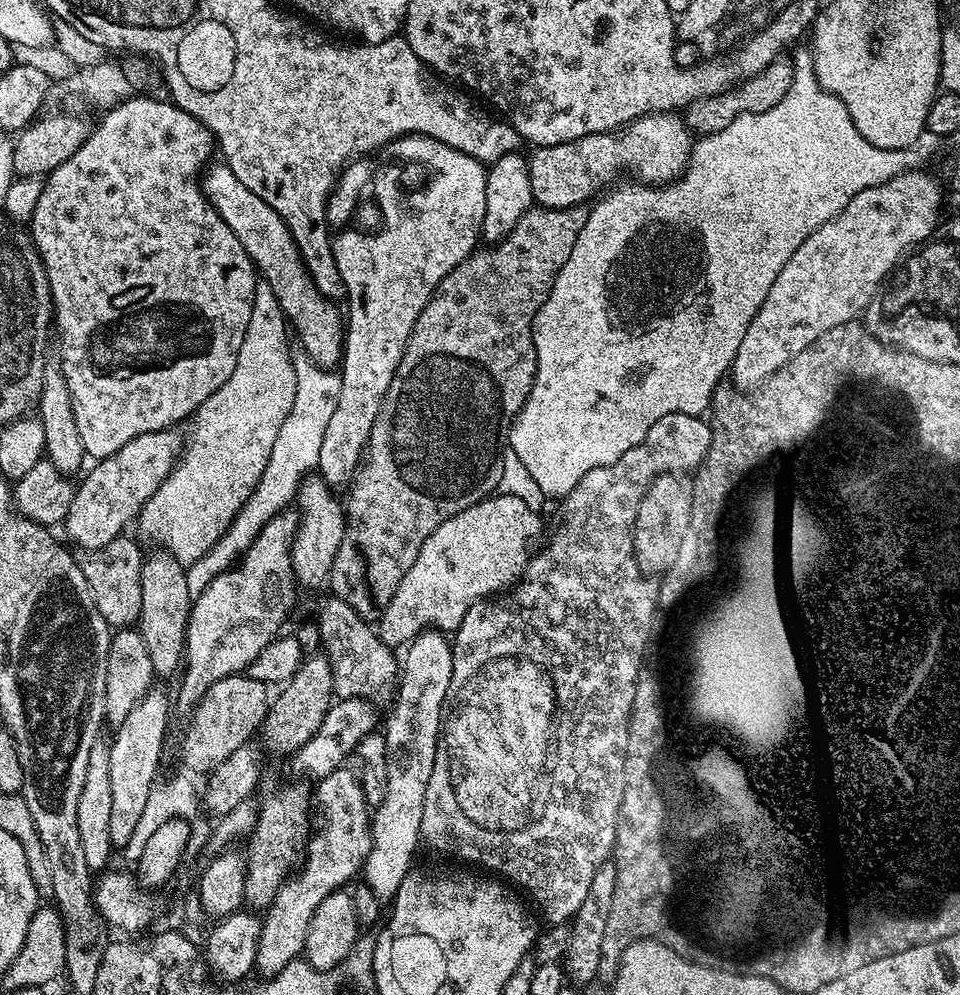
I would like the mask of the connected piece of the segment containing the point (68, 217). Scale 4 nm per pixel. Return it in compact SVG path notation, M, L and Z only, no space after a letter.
M133 94L120 104L115 104L103 113L100 125L88 133L86 142L72 157L44 180L42 198L34 206L30 221L32 241L44 263L48 285L52 291L54 332L60 335L58 359L70 386L74 422L78 422L78 434L82 437L85 453L93 461L104 460L110 454L122 450L126 442L142 434L160 432L163 428L176 426L179 420L187 421L234 374L238 362L238 350L242 350L242 338L246 338L246 326L250 326L250 310L254 310L254 294L258 283L258 269L246 254L242 242L234 238L234 230L222 222L218 210L204 196L204 189L198 177L213 159L214 137L211 130L198 118L186 114L171 99L155 100L152 96Z

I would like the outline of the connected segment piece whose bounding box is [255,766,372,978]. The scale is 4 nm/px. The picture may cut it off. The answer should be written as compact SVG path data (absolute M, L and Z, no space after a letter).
M341 766L318 781L315 787L314 804L320 807L320 821L317 824L315 821L298 871L280 885L278 894L262 916L255 971L261 972L264 978L277 976L291 960L301 955L306 930L310 918L314 918L314 910L318 910L318 902L322 902L326 894L343 889L353 879L351 876L363 869L370 854L372 818L359 775L353 769L351 772L348 766Z

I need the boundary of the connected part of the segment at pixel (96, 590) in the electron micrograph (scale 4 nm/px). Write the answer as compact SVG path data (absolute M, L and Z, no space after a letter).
M121 534L115 540L106 542L106 546L85 551L79 557L79 562L82 574L86 574L94 606L98 606L98 614L102 614L105 622L116 630L135 625L142 610L140 568L144 565L144 556L139 546L128 537L128 534Z

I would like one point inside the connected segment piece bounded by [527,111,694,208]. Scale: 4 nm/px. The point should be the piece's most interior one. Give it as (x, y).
(562, 176)

